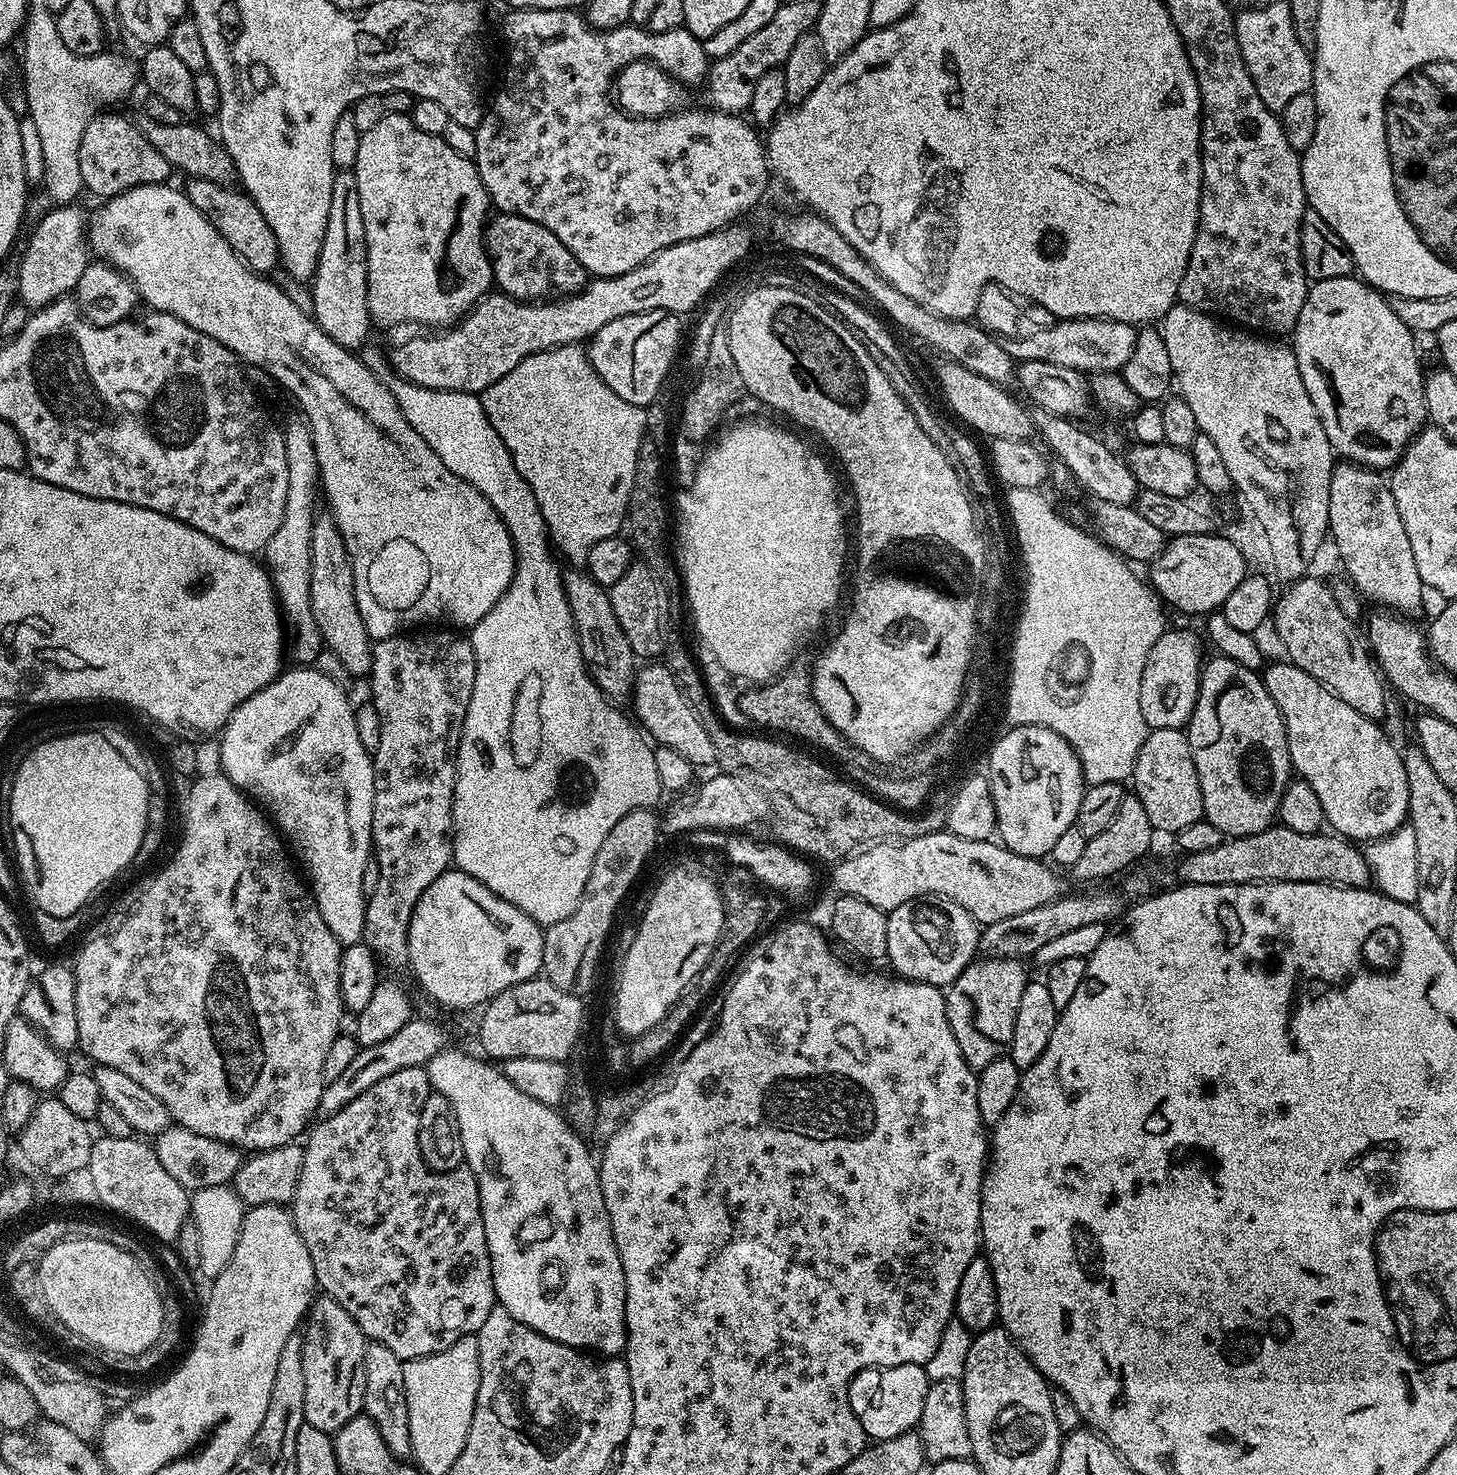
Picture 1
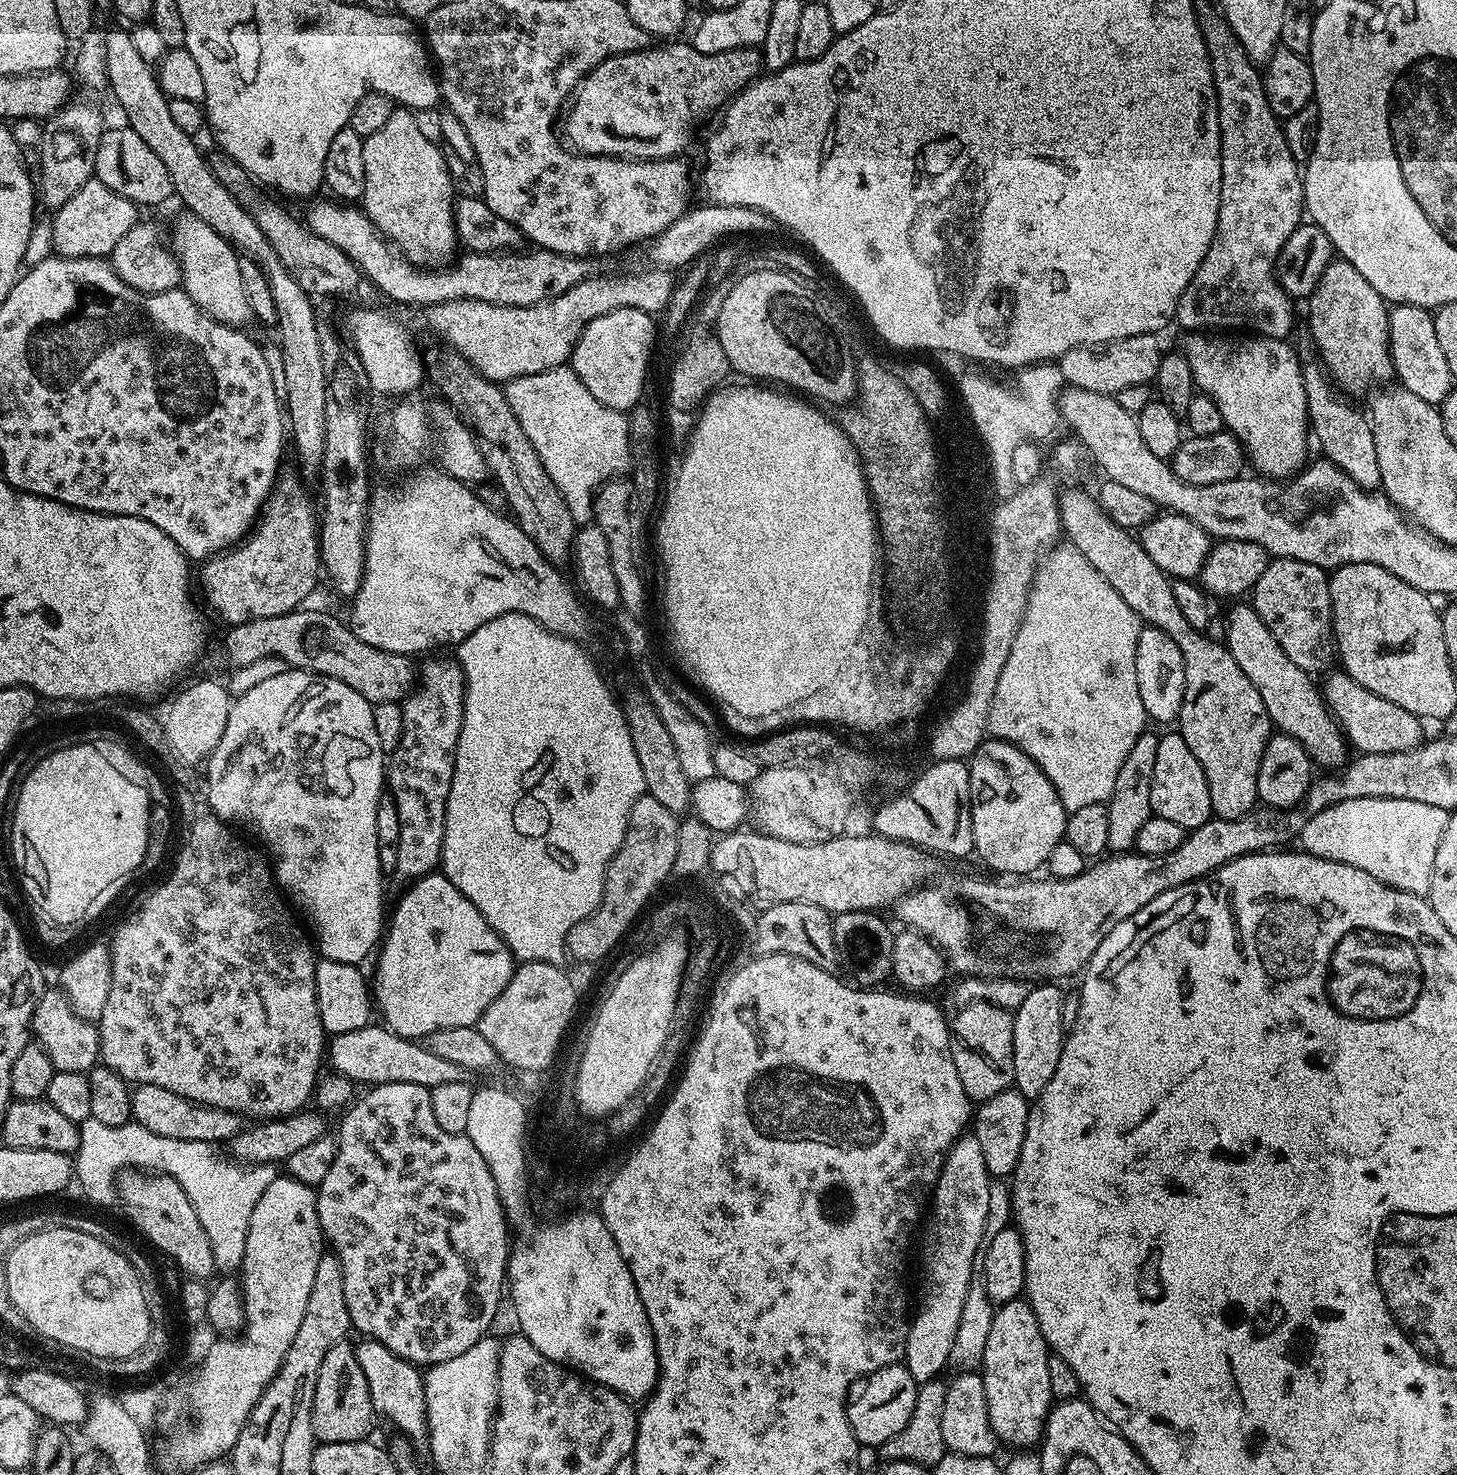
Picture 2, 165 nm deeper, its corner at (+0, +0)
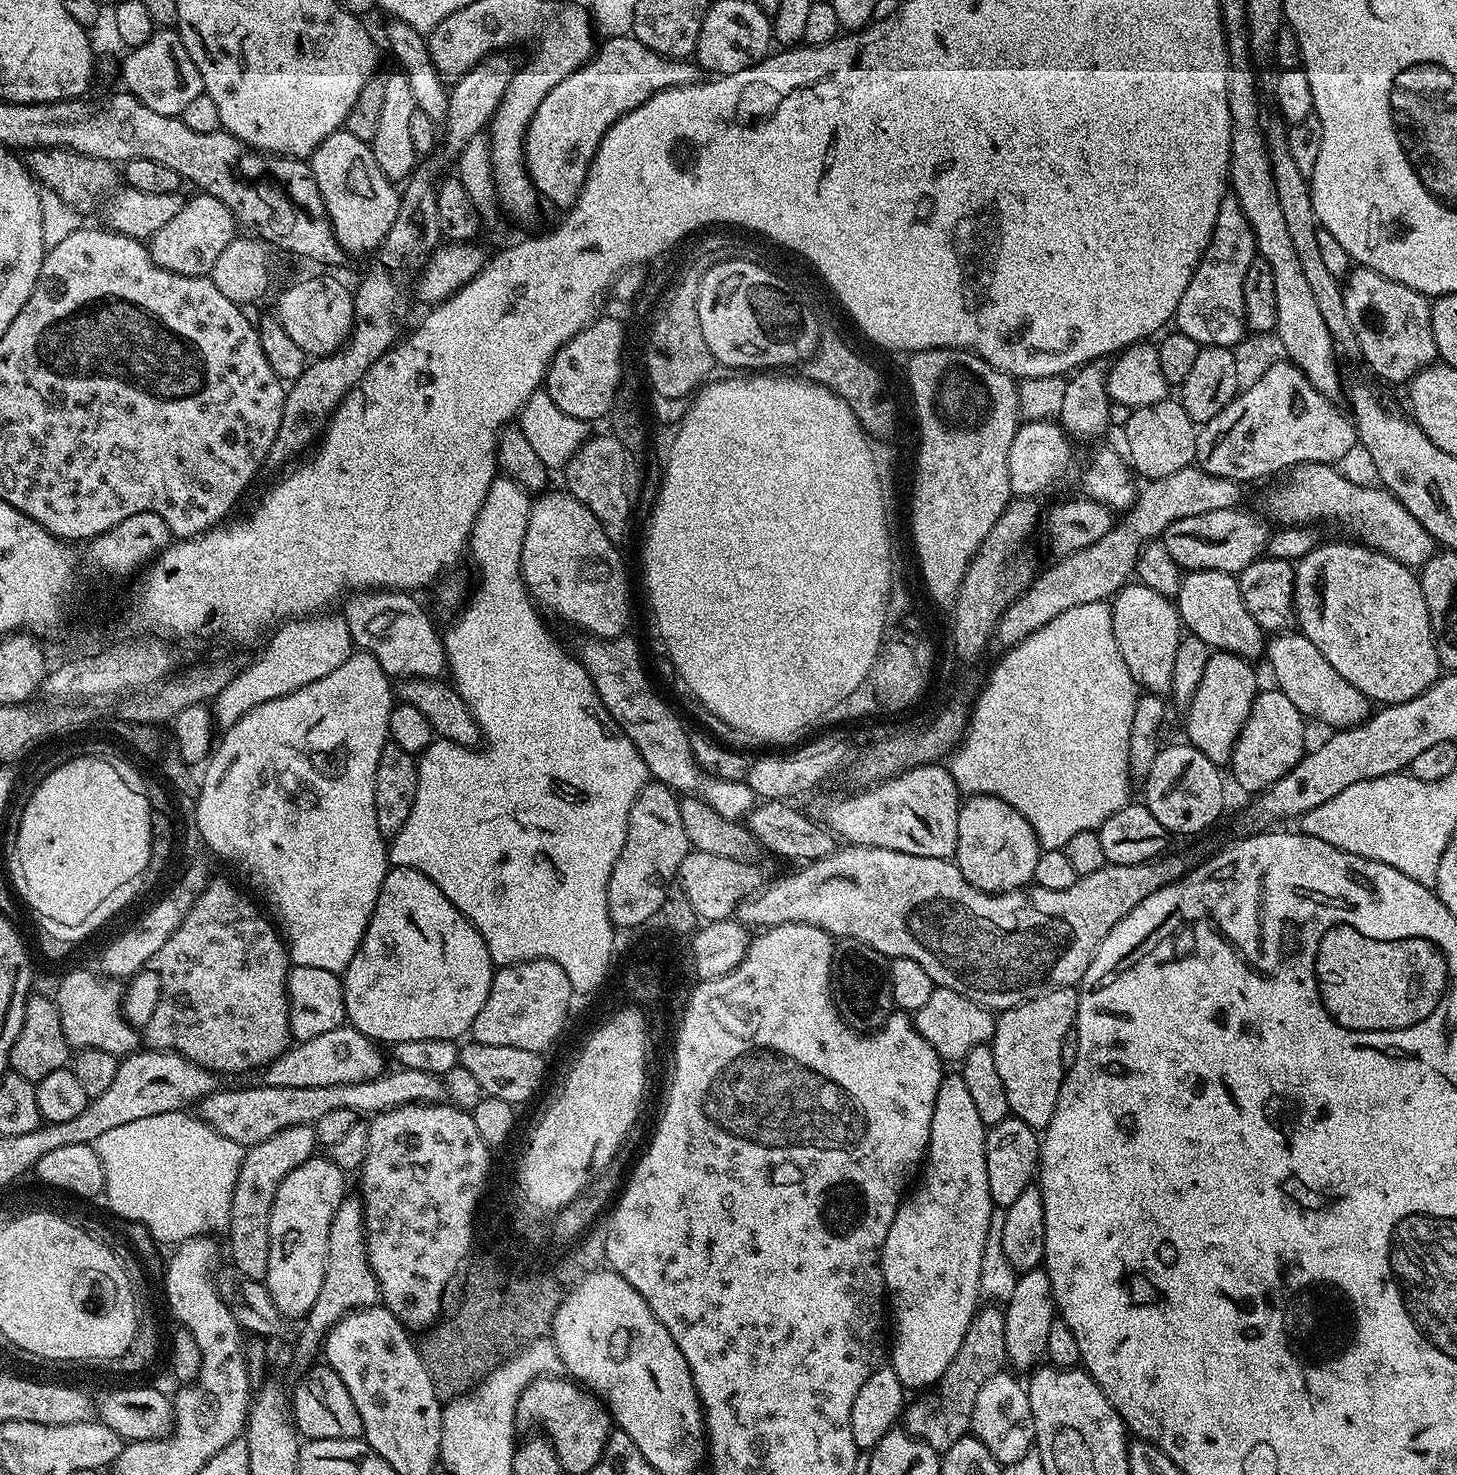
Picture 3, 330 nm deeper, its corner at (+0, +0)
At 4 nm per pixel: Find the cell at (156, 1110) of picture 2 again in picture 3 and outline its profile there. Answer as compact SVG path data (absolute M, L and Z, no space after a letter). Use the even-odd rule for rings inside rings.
M397 1067L396 1072L385 1071L383 1076L338 1086L266 1086L256 1088L226 1088L211 1092L198 1104L198 1115L218 1134L251 1146L266 1142L280 1130L303 1124L315 1125L322 1114L330 1110L350 1110L357 1114L388 1112L391 1108L401 1108L403 1104L438 1104L445 1099L444 1081L434 1074L422 1074L422 1070ZM200 1108L200 1109L199 1109Z

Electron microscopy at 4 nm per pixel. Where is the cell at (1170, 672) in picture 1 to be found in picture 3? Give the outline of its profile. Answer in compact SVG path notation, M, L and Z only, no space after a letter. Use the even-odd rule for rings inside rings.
M1129 582L1112 597L1112 625L1114 626L1114 642L1118 642L1118 650L1122 654L1122 662L1126 662L1126 670L1136 679L1137 685L1148 694L1168 694L1171 690L1171 670L1174 667L1174 654L1182 637L1180 614L1169 597L1150 590L1139 582Z

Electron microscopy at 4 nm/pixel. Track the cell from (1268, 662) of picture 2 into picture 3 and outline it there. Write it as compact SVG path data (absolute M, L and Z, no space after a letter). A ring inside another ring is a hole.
M1192 570L1180 581L1180 592L1174 597L1180 623L1191 635L1197 636L1212 650L1232 652L1236 656L1263 657L1266 652L1266 633L1250 618L1246 602L1242 602L1240 581L1231 572Z

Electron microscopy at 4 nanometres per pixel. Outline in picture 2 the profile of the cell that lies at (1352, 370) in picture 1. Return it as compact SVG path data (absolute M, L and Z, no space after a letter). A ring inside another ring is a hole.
M1333 258L1326 266L1326 270L1318 282L1318 286L1314 286L1312 295L1307 297L1306 304L1308 304L1308 332L1312 335L1313 342L1316 343L1316 352L1320 355L1317 356L1319 363L1324 365L1324 371L1328 373L1329 377L1331 377L1345 393L1353 394L1352 392L1364 391L1367 393L1369 391L1368 383L1370 383L1371 380L1388 382L1393 379L1394 373L1392 370L1392 359L1390 358L1390 342L1388 341L1389 305L1380 297L1378 290L1374 290L1374 286L1370 286L1370 282L1366 282L1366 278L1362 278L1362 274L1358 274L1358 270L1354 270L1354 266L1350 266L1350 262L1346 262L1342 258Z

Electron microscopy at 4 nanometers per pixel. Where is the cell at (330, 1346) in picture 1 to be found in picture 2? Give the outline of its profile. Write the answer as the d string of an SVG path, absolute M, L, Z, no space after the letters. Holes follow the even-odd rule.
M348 1342L330 1346L318 1370L318 1382L312 1403L312 1435L320 1444L368 1440L372 1432L372 1399L366 1386L366 1374L358 1366L355 1347Z

